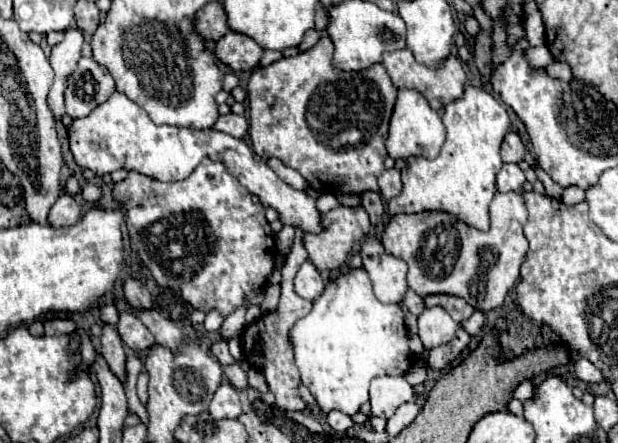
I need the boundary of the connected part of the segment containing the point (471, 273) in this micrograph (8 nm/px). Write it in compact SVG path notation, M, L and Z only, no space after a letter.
M507 192L507 194L495 194L491 202L491 230L479 232L451 214L443 212L427 212L427 214L399 214L389 220L385 234L383 234L383 246L389 254L403 258L409 264L407 284L413 292L419 296L429 294L451 294L463 298L467 304L471 304L475 310L493 310L503 304L507 292L513 288L513 284L519 280L519 268L525 262L527 256L527 238L523 236L523 224L527 222L527 210L523 204L523 198L519 192Z

